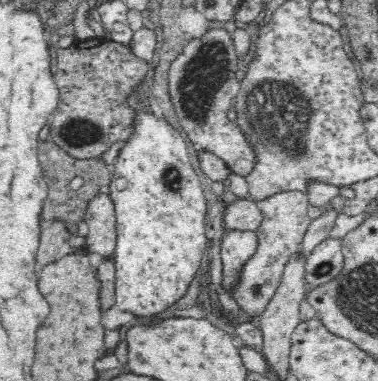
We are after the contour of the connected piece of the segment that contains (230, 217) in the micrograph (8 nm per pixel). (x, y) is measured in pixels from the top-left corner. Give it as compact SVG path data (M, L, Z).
M240 198L227 205L223 213L223 225L227 230L256 231L264 219L257 201Z

